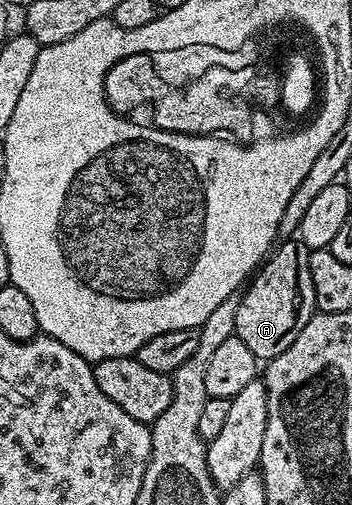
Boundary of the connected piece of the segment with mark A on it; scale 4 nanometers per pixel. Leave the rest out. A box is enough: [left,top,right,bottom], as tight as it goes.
[235,241,317,360]

